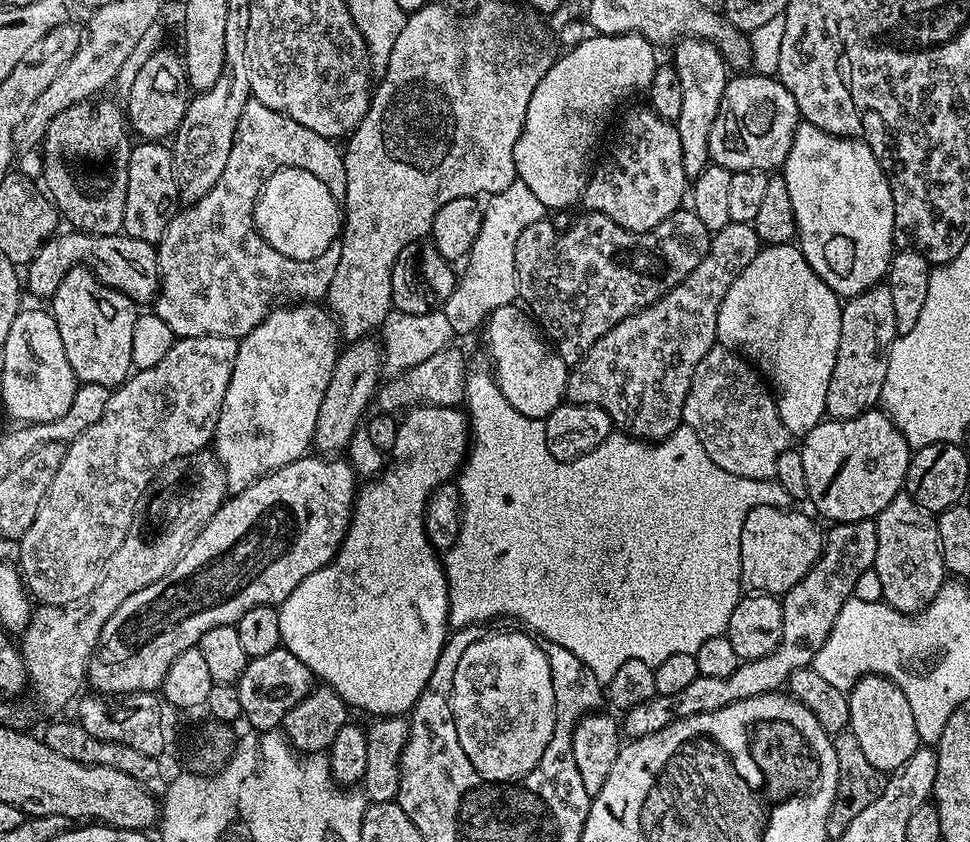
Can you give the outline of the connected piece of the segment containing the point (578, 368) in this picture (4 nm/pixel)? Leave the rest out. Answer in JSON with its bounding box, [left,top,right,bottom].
[564,223,762,442]

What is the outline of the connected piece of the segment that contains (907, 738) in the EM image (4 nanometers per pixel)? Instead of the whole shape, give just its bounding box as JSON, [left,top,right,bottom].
[848,676,922,772]

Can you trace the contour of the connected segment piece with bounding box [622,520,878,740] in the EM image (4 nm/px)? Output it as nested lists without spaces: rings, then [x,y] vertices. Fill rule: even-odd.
[[[875,520],[833,523],[829,528],[832,529],[827,529],[824,537],[824,549],[821,550],[820,557],[814,562],[812,569],[806,574],[806,578],[798,581],[782,597],[782,638],[776,649],[769,656],[743,661],[738,666],[738,670],[734,670],[734,674],[730,674],[730,678],[710,678],[700,675],[698,678],[694,678],[694,682],[688,683],[686,690],[681,690],[679,694],[657,695],[650,702],[642,702],[642,706],[634,706],[622,716],[622,732],[628,740],[638,740],[646,734],[654,734],[667,726],[671,720],[681,720],[694,714],[713,712],[722,706],[730,706],[730,702],[742,702],[742,698],[754,698],[758,694],[779,692],[787,685],[790,674],[794,674],[794,670],[807,668],[811,665],[818,650],[821,650],[823,643],[830,637],[830,630],[834,630],[834,622],[842,611],[842,606],[846,606],[853,599],[852,591],[854,586],[858,586],[858,578],[862,578],[862,574],[866,574],[866,570],[874,567],[878,554],[878,530]]]

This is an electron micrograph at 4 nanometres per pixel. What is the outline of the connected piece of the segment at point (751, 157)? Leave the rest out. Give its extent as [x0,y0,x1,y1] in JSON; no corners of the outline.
[710,74,802,174]

